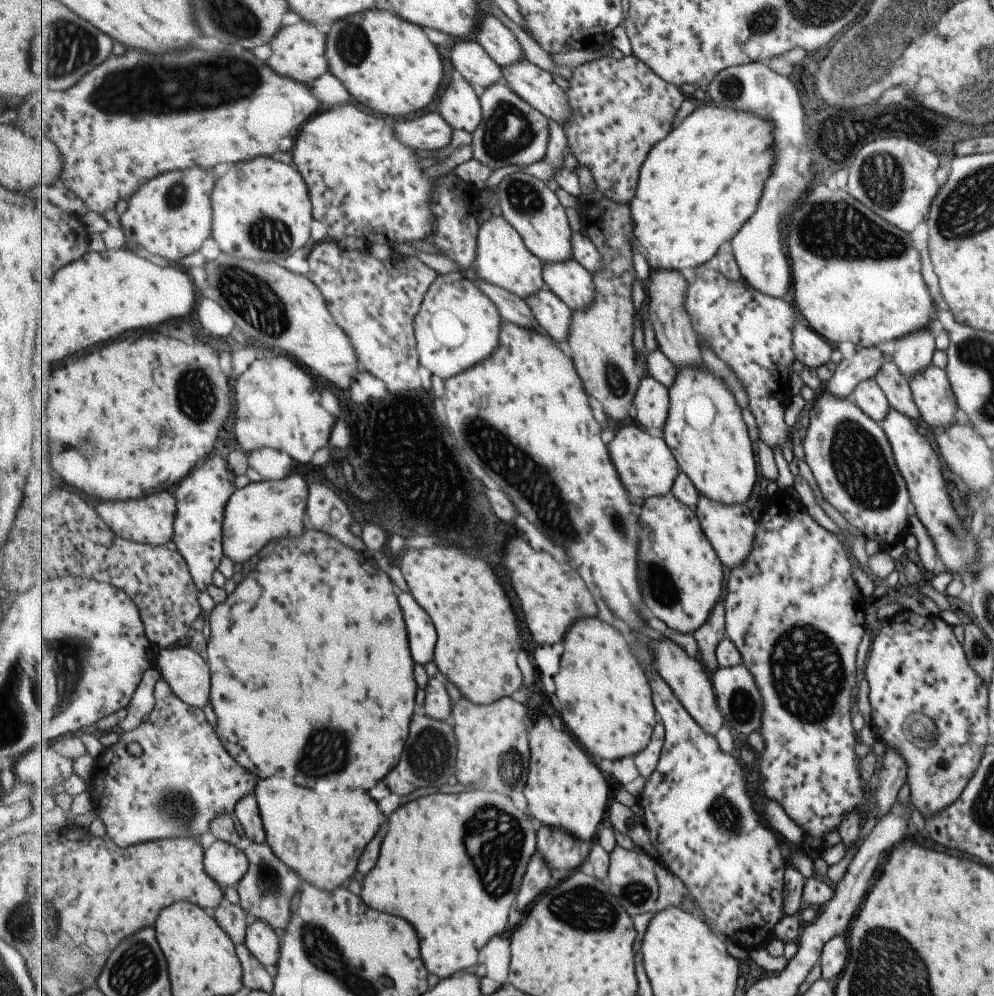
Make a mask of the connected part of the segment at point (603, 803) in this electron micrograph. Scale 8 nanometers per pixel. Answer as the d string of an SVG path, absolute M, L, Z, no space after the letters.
M539 714L531 730L531 776L527 784L527 800L531 812L543 825L572 832L589 842L601 827L607 814L609 784L591 756L565 732L557 730L547 714Z

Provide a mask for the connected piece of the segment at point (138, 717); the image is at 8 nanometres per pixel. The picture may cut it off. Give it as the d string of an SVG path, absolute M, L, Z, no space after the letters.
M157 666L143 672L143 680L127 706L125 717L118 721L118 726L125 731L135 730L142 722L143 716L149 714L156 705L156 684L162 679L161 671Z

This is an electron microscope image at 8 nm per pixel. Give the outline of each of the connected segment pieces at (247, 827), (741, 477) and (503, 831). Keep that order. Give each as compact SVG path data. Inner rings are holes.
M249 795L243 798L233 814L238 818L249 843L263 844L266 842L266 828L257 796Z
M703 362L703 367L699 367L698 369L695 367L681 367L678 369L673 386L670 386L669 389L671 406L669 418L666 420L665 428L663 428L663 437L670 446L671 452L674 452L681 471L685 471L689 475L689 478L695 483L701 495L707 495L717 502L728 505L747 502L747 498L751 496L751 492L753 492L753 488L757 484L759 472L757 472L757 462L755 462L755 452L753 452L753 440L751 440L751 434L749 434L749 426L747 426L745 418L743 418L742 406L739 404L737 397L733 394L727 381L723 377L716 375L713 371L705 368L705 362Z
M473 790L473 792L463 792L463 794L433 794L433 796L427 796L427 798L419 798L407 806L401 806L397 812L393 812L391 816L391 826L389 826L389 834L383 842L383 850L381 850L381 858L375 866L375 870L371 870L371 874L365 878L365 884L361 888L361 896L363 900L367 900L367 904L371 904L371 908L375 910L381 910L381 912L391 912L393 916L403 916L403 918L409 918L411 924L415 924L415 928L419 928L419 936L423 936L423 960L426 964L427 970L431 974L437 974L439 978L447 978L447 976L453 976L460 972L466 972L467 970L475 970L479 962L479 952L481 948L497 934L503 934L507 930L507 924L509 924L509 914L511 914L511 908L507 906L513 906L515 900L517 900L517 894L519 894L519 888L523 884L523 878L525 878L525 870L527 870L527 864L529 860L533 858L535 850L537 850L538 831L535 832L535 828L531 826L527 814L523 810L519 810L511 798L499 794L499 792L485 792L485 790ZM463 824L465 824L465 848L467 852L463 854Z

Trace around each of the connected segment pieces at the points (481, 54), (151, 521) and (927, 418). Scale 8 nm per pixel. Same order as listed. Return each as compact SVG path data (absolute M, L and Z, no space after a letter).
M476 38L458 40L455 46L452 46L450 61L456 73L465 77L479 91L499 81L504 82L502 66L489 56L489 53Z
M157 492L153 496L127 500L127 502L103 502L96 505L96 511L120 537L138 543L164 545L174 538L178 500L171 492Z
M930 364L907 378L920 414L920 423L933 427L950 427L960 419L945 371Z

